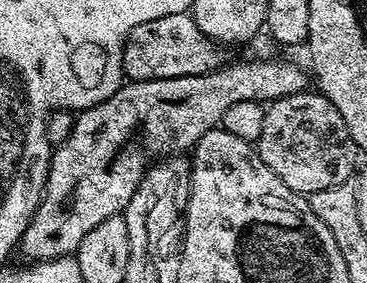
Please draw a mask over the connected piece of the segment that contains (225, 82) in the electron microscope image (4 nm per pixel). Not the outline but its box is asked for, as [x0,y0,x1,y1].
[19,60,310,262]

